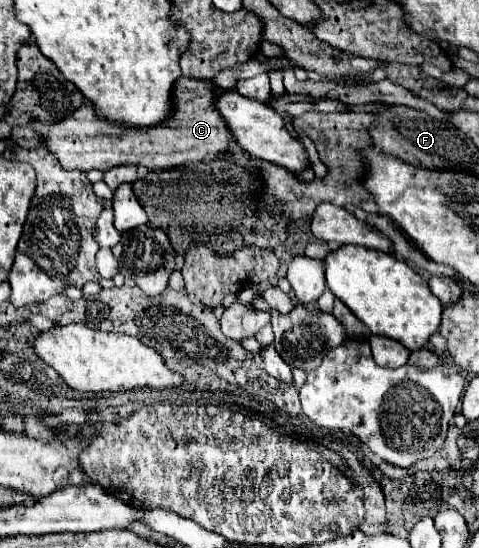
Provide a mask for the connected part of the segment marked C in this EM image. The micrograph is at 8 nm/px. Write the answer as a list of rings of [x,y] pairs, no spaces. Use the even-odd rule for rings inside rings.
[[[180,76],[174,84],[174,104],[176,112],[168,122],[162,122],[156,128],[132,130],[116,126],[108,120],[100,120],[94,114],[90,102],[82,104],[80,110],[74,110],[64,122],[56,126],[32,126],[40,138],[44,138],[44,148],[56,154],[64,170],[108,170],[120,164],[142,164],[150,170],[164,170],[180,164],[194,164],[208,154],[218,154],[228,150],[228,144],[234,140],[228,124],[216,110],[218,92],[210,82],[194,80]]]

